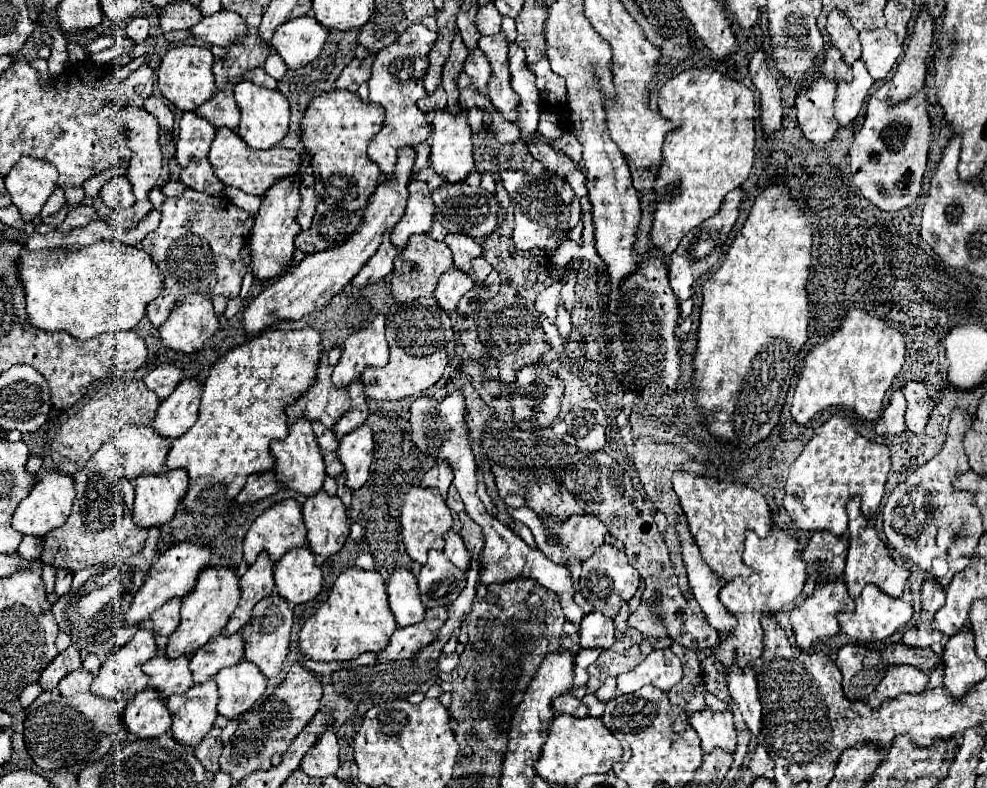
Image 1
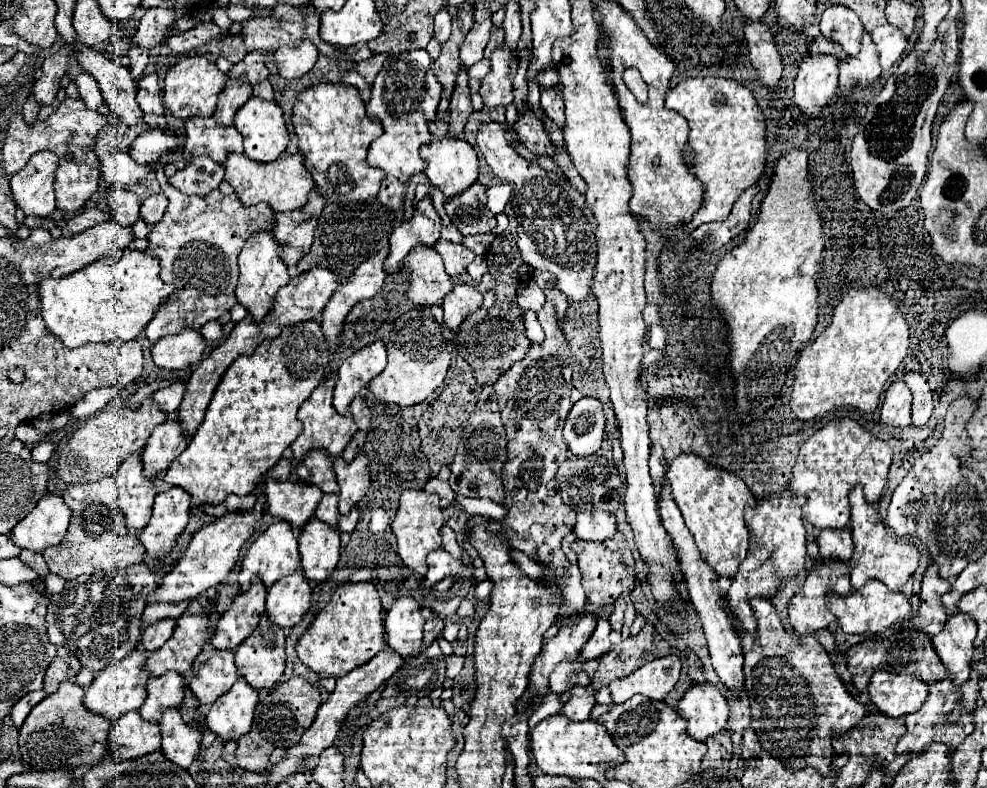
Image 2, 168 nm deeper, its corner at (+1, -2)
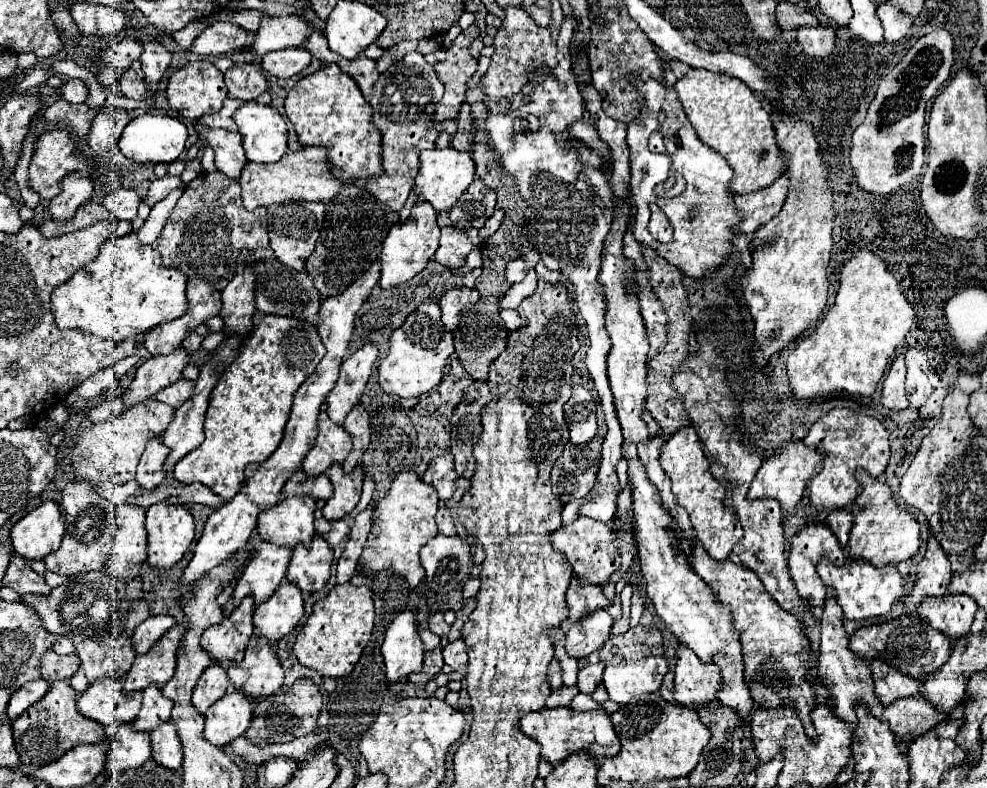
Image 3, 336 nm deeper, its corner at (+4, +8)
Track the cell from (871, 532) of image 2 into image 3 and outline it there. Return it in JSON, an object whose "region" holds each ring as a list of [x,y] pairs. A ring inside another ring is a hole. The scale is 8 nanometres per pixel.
{"region":[[[863,469],[855,471],[855,479],[861,485],[861,491],[853,501],[851,509],[851,513],[855,515],[855,523],[847,545],[849,559],[863,559],[875,567],[885,567],[885,565],[897,565],[917,555],[921,539],[919,539],[919,521],[913,517],[913,513],[903,505],[895,503],[887,483],[881,483],[883,479],[871,479],[871,475]]]}

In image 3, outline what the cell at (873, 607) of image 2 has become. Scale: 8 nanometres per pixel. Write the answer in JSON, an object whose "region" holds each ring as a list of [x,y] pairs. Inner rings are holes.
{"region":[[[821,561],[817,565],[817,573],[827,587],[835,589],[835,593],[837,593],[835,599],[841,605],[845,619],[851,619],[851,621],[885,615],[885,613],[889,613],[891,605],[903,595],[903,579],[895,565],[877,569],[867,561],[847,561],[845,565],[835,567],[827,561]]]}

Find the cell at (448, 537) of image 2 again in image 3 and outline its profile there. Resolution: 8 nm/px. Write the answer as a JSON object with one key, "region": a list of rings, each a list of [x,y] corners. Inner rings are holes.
{"region":[[[439,507],[437,515],[435,515],[435,523],[439,527],[439,533],[449,535],[449,537],[455,535],[455,525],[453,525],[453,519],[451,519],[451,513],[447,507]]]}

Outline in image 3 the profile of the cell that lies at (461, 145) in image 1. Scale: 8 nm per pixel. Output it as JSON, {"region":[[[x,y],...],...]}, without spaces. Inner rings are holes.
{"region":[[[445,147],[445,149],[421,151],[419,157],[421,157],[421,171],[415,179],[415,189],[421,193],[421,199],[429,201],[437,213],[451,209],[475,177],[475,163],[473,163],[471,153]]]}

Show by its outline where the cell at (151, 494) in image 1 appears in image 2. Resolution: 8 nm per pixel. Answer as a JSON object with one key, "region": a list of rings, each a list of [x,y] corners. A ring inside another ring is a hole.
{"region":[[[170,487],[156,495],[152,519],[138,535],[152,559],[164,559],[176,547],[176,539],[188,525],[190,509],[192,497],[186,491],[180,491],[180,487]]]}

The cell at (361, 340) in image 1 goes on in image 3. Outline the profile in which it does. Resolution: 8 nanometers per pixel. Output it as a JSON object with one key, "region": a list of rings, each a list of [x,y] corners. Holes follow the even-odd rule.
{"region":[[[365,343],[349,359],[343,361],[337,385],[327,395],[327,415],[333,423],[343,425],[345,415],[353,409],[353,405],[359,403],[377,355],[377,347],[373,343]]]}

